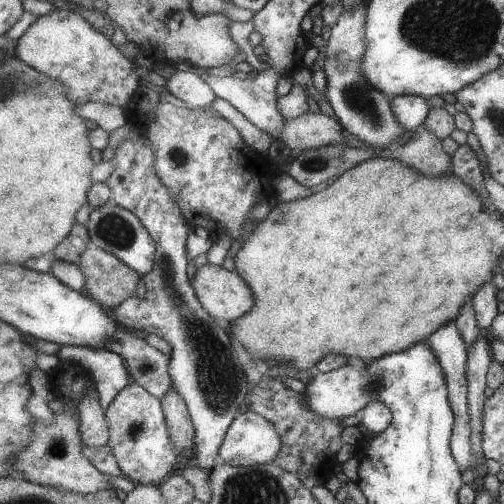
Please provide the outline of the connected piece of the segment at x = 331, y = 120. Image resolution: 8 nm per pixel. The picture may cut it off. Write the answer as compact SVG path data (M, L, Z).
M307 112L297 118L285 118L283 130L281 130L281 140L291 148L291 150L304 151L316 148L333 148L333 146L343 146L348 143L343 134L344 127L336 117L327 116L323 112Z

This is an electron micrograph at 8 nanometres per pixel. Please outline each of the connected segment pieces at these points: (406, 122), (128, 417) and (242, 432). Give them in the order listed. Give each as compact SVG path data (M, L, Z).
M403 94L395 97L389 103L389 108L394 109L399 123L403 124L403 128L407 128L409 132L424 124L431 112L431 107L424 97L415 94Z
M139 383L128 384L107 407L106 417L110 423L109 446L123 470L123 477L135 485L160 485L175 470L178 452L171 440L166 412L162 399L149 393Z
M245 410L231 424L219 451L220 460L237 467L274 463L283 450L283 438L267 417Z

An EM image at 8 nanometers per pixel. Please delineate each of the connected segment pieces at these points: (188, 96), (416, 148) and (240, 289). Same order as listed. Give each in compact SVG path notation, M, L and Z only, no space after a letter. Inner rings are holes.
M176 71L171 80L168 80L166 88L190 109L209 107L218 97L200 74L191 71Z
M428 129L420 132L415 140L399 147L399 152L393 152L391 156L415 168L423 176L439 178L443 174L453 174L451 155L446 152L442 140Z
M207 263L197 270L192 283L207 312L219 320L225 320L228 324L241 318L245 312L249 312L255 306L255 293L237 270L230 272L222 265Z

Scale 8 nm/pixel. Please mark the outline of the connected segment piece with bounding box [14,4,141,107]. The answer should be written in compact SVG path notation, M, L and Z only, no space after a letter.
M61 4L27 28L15 44L15 55L37 71L67 88L75 104L105 102L127 106L141 84L133 60L126 58L110 38L97 32L81 14Z

